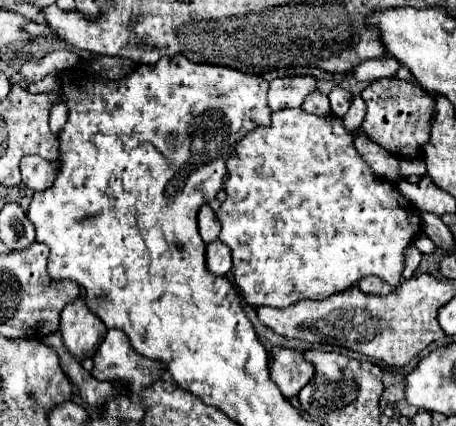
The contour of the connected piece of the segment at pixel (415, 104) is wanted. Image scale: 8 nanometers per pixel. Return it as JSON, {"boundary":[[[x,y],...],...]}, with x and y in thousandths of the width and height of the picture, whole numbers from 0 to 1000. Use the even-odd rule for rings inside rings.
{"boundary":[[[873,183],[820,188],[789,225],[803,239],[803,272],[794,286],[803,319],[833,338],[846,357],[864,362],[873,376],[921,376],[925,347],[943,329],[943,282],[956,235],[917,197]]]}

